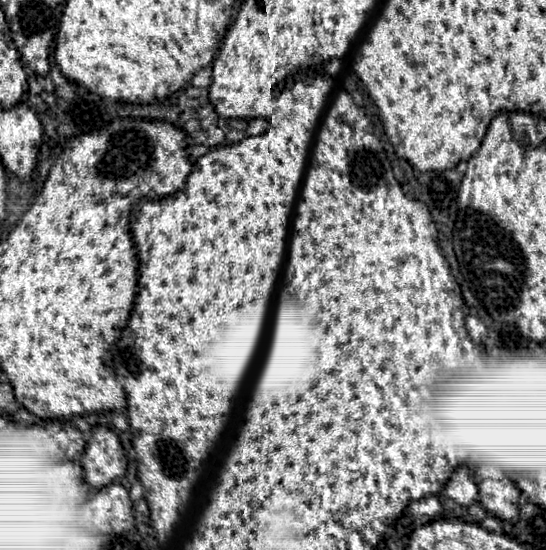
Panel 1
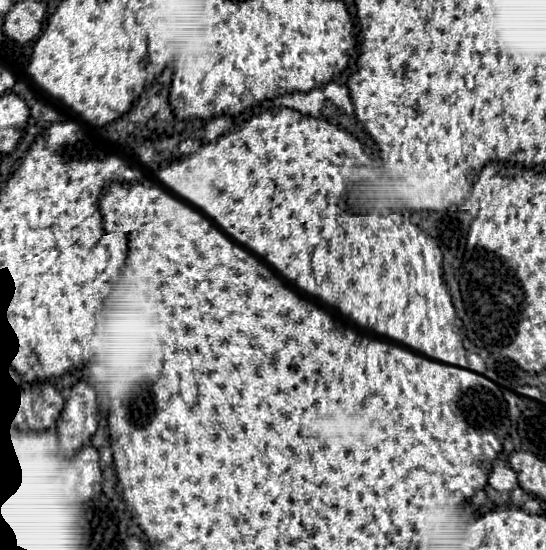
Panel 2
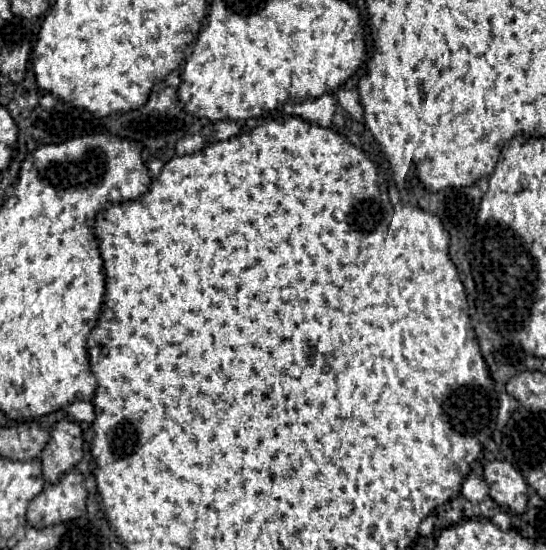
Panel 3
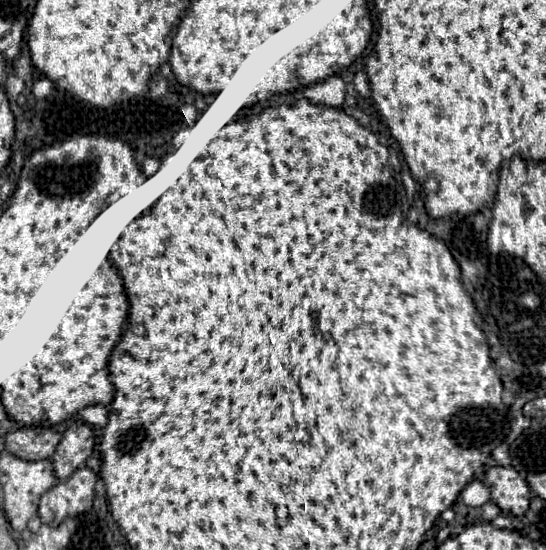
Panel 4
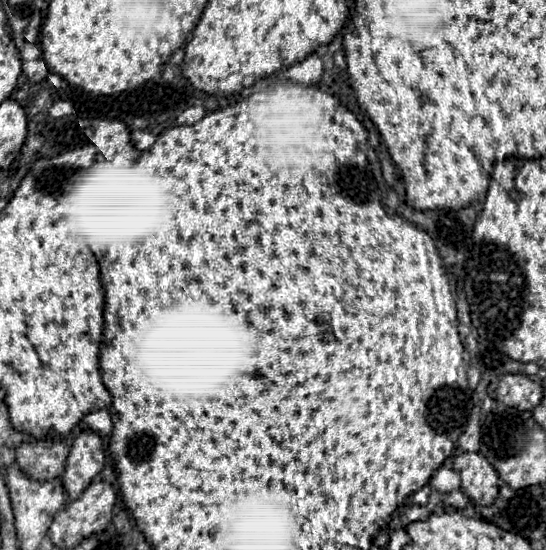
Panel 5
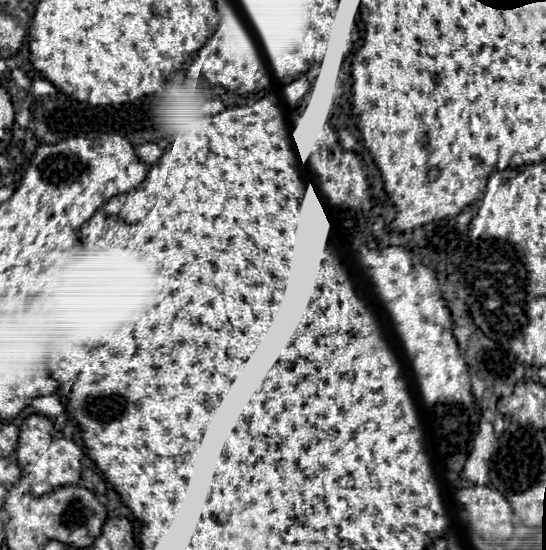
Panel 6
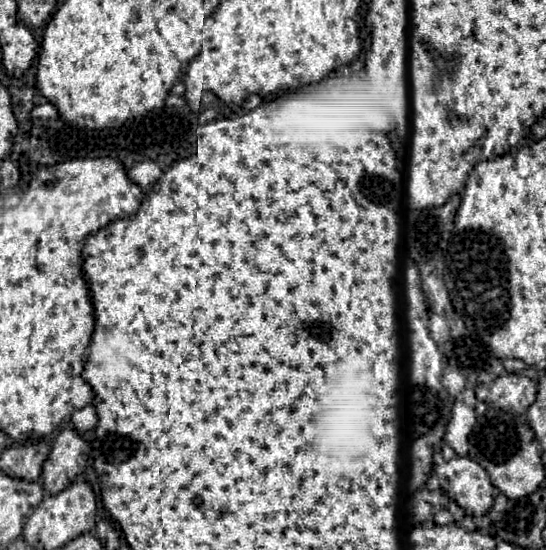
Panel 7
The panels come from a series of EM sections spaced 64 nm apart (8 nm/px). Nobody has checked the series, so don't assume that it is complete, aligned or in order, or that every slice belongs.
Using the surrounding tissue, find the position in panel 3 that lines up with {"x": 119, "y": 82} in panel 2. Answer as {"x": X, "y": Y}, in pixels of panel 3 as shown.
{"x": 129, "y": 73}

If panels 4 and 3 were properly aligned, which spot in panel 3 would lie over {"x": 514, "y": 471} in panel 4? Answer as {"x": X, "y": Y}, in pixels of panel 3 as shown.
{"x": 507, "y": 464}

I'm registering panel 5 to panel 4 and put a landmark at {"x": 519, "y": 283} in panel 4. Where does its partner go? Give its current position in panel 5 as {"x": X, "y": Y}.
{"x": 497, "y": 265}

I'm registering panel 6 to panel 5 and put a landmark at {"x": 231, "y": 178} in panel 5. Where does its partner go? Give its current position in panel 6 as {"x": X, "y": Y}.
{"x": 253, "y": 172}

